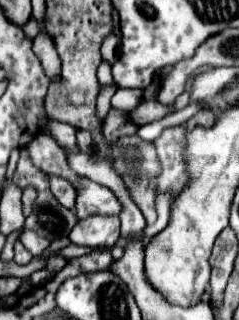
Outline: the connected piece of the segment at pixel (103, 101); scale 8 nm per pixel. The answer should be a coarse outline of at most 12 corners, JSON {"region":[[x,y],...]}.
{"region":[[116,85],[101,88],[96,102],[97,116],[102,122],[111,107]]}

